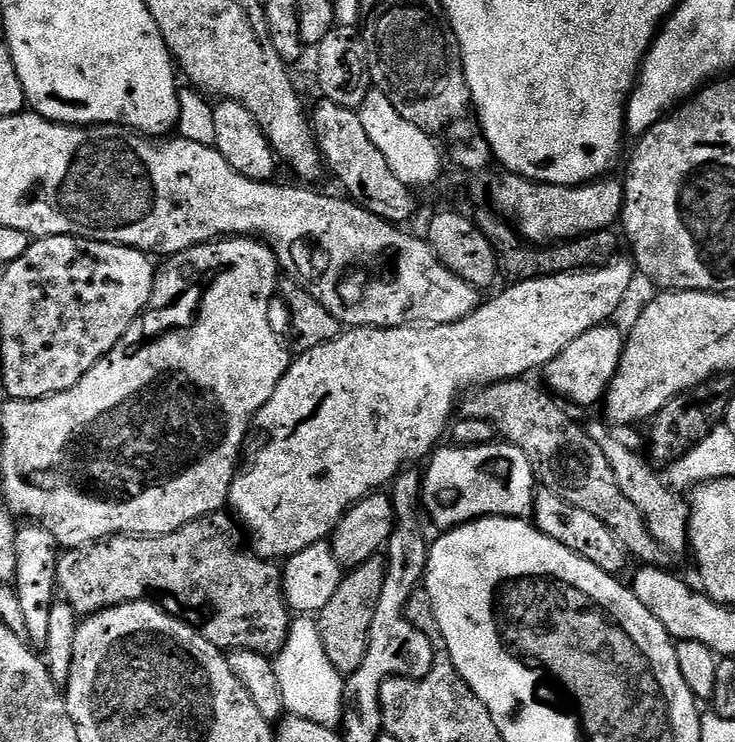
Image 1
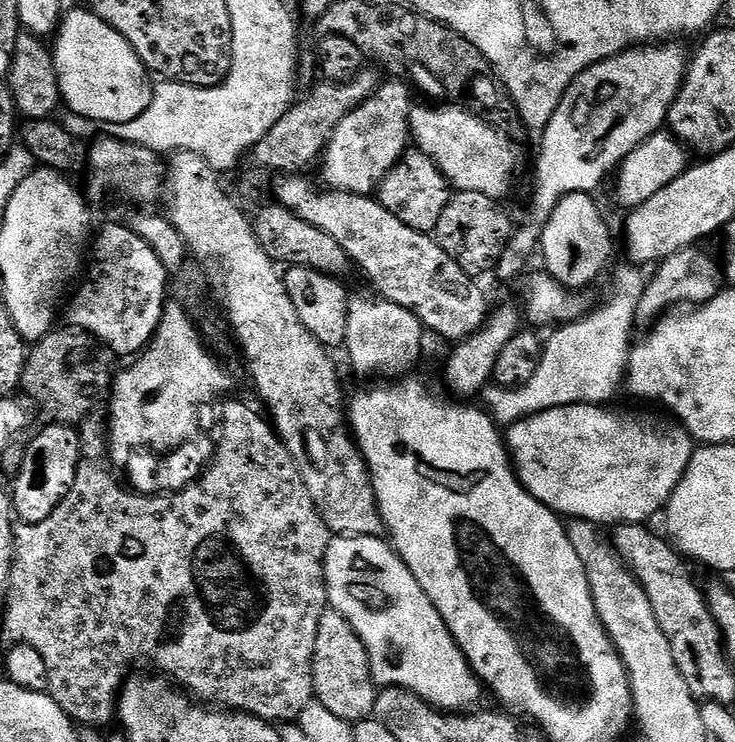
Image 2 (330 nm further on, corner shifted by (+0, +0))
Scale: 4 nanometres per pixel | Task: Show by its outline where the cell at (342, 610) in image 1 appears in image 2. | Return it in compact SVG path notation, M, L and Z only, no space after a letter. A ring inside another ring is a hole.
M325 610L322 622L318 622L318 638L314 642L314 658L312 659L312 691L315 703L326 706L330 714L349 722L369 719L376 711L376 694L378 685L372 678L372 667L366 654L366 646L358 638L354 626L342 618L335 610Z

